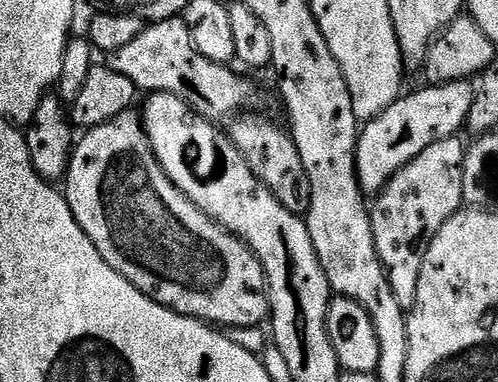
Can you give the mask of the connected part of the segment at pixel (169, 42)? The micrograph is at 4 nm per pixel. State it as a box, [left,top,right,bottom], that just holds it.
[111,18,253,117]

